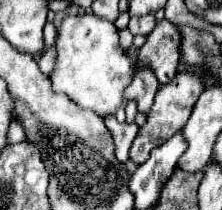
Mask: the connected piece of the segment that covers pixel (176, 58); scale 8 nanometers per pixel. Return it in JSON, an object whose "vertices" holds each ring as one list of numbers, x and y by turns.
{"vertices":[[163,19,149,35,139,51,141,65,149,65,159,83,169,83,181,61,181,31,167,19]]}

